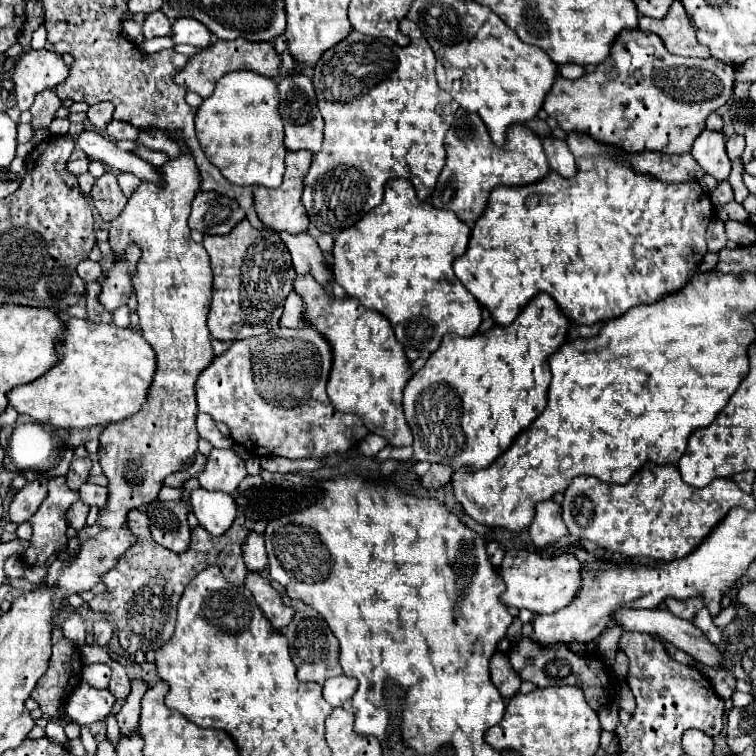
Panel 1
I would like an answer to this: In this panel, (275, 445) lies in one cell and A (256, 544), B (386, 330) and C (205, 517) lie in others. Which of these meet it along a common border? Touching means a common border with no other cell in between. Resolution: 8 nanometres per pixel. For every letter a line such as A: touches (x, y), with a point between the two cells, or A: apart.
A: apart
B: touches (328, 379)
C: apart

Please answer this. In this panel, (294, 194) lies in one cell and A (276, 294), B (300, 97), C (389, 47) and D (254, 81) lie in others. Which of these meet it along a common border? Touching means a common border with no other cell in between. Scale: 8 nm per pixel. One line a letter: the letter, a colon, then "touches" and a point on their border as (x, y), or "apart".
A: touches (272, 229)
B: touches (301, 150)
C: touches (302, 191)
D: touches (282, 177)

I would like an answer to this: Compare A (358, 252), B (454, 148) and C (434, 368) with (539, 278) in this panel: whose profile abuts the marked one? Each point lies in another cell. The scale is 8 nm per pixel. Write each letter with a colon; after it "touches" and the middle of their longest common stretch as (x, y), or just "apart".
A: touches (456, 275)
B: touches (506, 186)
C: touches (533, 298)

